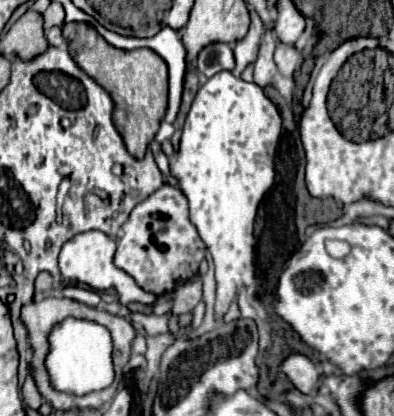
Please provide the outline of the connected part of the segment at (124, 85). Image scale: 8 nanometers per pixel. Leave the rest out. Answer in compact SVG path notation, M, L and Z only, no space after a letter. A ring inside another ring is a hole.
M65 24L63 26L63 36L69 42L69 54L97 84L101 84L109 96L113 96L115 108L127 112L127 124L121 132L125 146L131 156L141 160L145 156L145 150L149 142L155 138L159 130L159 122L165 116L167 110L167 64L153 52L151 48L139 48L139 50L119 50L113 48L111 44L101 38L95 28L89 24ZM153 106L155 106L155 116L153 116Z

